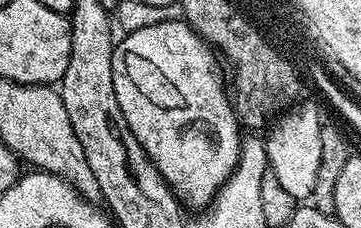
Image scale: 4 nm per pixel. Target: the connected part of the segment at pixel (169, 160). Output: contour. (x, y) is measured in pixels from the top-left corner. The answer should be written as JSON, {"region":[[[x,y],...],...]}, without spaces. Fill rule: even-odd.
{"region":[[[180,19],[158,21],[133,33],[124,33],[120,38],[112,51],[114,95],[118,95],[118,107],[122,107],[130,131],[134,131],[138,143],[168,188],[189,210],[203,210],[210,206],[213,197],[236,169],[242,146],[241,121],[236,116],[229,90],[224,90],[224,77],[216,62],[217,50]]]}

